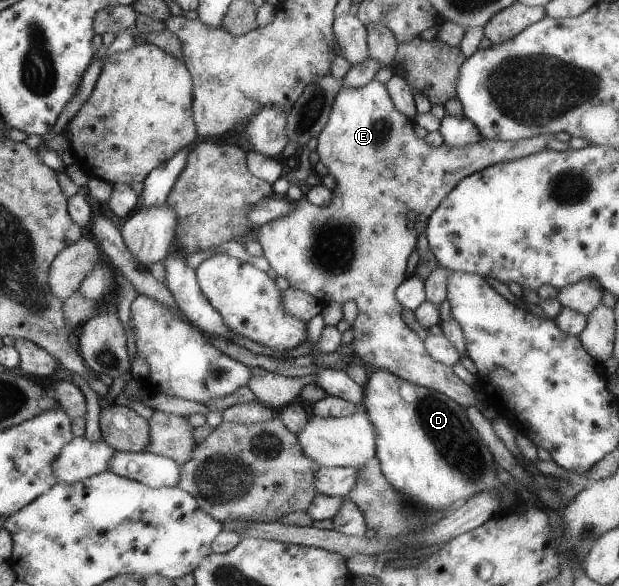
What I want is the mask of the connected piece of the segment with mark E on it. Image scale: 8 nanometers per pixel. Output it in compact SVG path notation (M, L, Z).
M373 79L369 81L369 83L358 88L345 88L341 85L340 90L334 97L332 109L328 115L328 121L325 127L320 131L319 135L317 135L318 142L316 144L316 152L318 153L319 161L325 166L326 173L335 180L336 193L332 194L330 202L323 207L317 207L305 201L301 203L299 208L294 206L285 217L261 224L253 233L254 239L261 245L263 250L262 256L267 259L271 269L275 271L277 276L286 279L290 287L294 290L299 290L303 293L312 295L319 303L321 303L321 305L323 305L323 307L328 303L333 303L333 301L336 301L340 305L345 303L345 301L354 301L357 307L357 315L351 326L353 327L351 351L353 351L353 354L357 357L360 357L360 360L363 361L364 364L370 364L373 369L381 368L385 371L390 371L396 376L400 376L400 378L405 381L429 388L436 392L441 392L443 395L446 395L449 399L452 399L455 403L458 403L463 407L475 405L476 398L474 397L471 388L459 379L459 377L455 376L453 371L450 370L450 367L444 366L442 363L434 360L428 352L425 351L424 342L420 336L404 322L403 315L405 306L401 305L400 301L397 301L395 293L397 286L401 285L401 281L405 279L405 269L407 269L405 263L407 263L407 255L409 255L409 251L415 247L415 231L405 227L405 213L407 213L407 211L413 211L413 213L415 213L415 219L427 219L428 215L440 205L441 199L447 197L449 191L455 189L457 183L463 181L469 174L484 170L486 167L495 165L496 163L506 162L514 160L515 158L537 153L544 149L549 137L546 135L533 136L532 138L522 139L519 142L502 142L499 140L488 140L483 138L482 140L463 147L453 147L443 143L437 147L431 147L431 145L425 143L423 138L419 139L417 135L401 135L401 127L403 127L405 123L407 123L407 117L399 113L399 111L395 111L393 103L391 103L391 99L389 99L389 95L387 95L387 91L385 91L385 87L383 87L377 80Z

